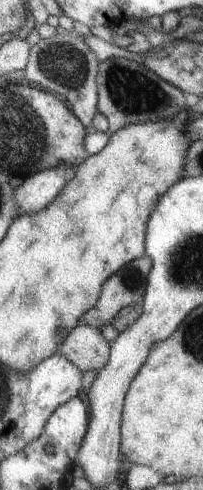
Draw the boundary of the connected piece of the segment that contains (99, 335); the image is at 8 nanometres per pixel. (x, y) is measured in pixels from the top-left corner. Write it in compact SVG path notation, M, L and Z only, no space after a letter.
M78 324L61 343L58 354L73 360L82 371L99 369L108 363L111 343L97 327Z

